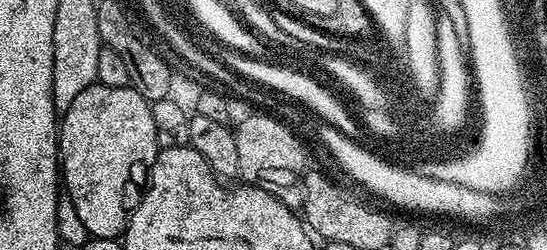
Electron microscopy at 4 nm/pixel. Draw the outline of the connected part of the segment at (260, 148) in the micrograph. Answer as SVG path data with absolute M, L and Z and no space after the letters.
M279 117L250 118L243 122L240 128L238 140L238 168L239 177L245 183L262 186L265 188L277 188L276 186L292 186L301 181L305 173L304 165L308 162L308 154L300 143L300 138L291 130L287 121Z

